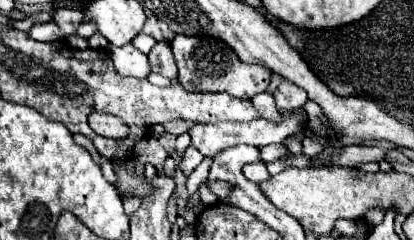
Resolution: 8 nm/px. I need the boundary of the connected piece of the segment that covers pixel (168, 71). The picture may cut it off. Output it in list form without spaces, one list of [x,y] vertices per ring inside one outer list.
[[[156,42],[156,46],[150,50],[148,58],[150,58],[152,72],[158,72],[166,78],[176,80],[176,62],[174,62],[174,56],[172,56],[168,42]]]

